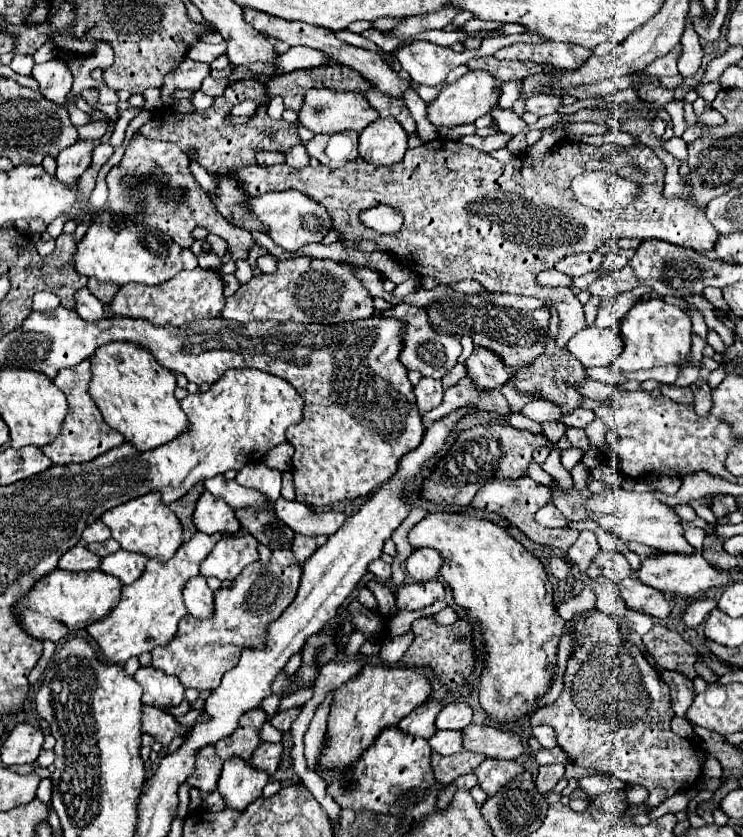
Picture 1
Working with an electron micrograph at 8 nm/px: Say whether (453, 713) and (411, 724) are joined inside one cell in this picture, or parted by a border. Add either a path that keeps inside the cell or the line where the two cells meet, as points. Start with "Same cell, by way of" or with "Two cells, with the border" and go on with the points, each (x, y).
Two cells, with the border (438, 730), (436, 718), (437, 715), (441, 712), (441, 709), (443, 709), (445, 702)

